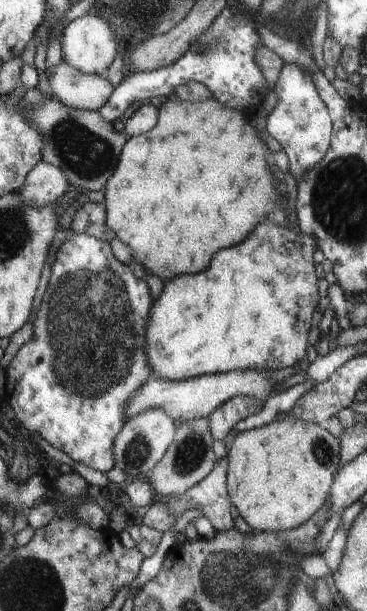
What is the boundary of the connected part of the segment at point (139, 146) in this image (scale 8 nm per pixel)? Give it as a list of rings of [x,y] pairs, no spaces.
[[[171,94],[167,102],[158,108],[158,112],[159,122],[149,132],[141,134],[139,140],[137,140],[137,135],[129,137],[123,145],[118,162],[115,163],[113,176],[109,178],[104,188],[106,193],[105,208],[107,209],[106,223],[116,236],[119,232],[119,240],[133,250],[135,262],[141,262],[149,272],[153,272],[159,278],[173,278],[175,274],[195,274],[195,272],[209,268],[211,256],[217,250],[235,246],[235,244],[243,242],[243,238],[248,238],[249,232],[259,224],[259,212],[261,212],[261,220],[263,220],[263,218],[267,218],[267,214],[271,214],[275,210],[275,204],[267,198],[269,194],[275,192],[273,190],[275,178],[273,178],[273,172],[269,170],[269,164],[267,164],[269,150],[267,150],[265,142],[259,140],[255,128],[243,118],[241,112],[231,110],[231,107],[218,101],[216,97],[209,97],[200,101],[184,101],[177,98],[175,94]]]

